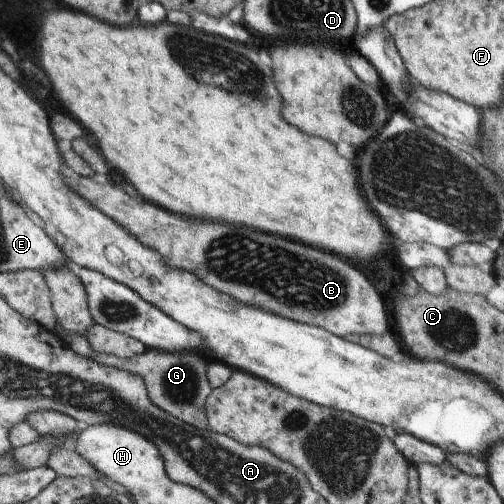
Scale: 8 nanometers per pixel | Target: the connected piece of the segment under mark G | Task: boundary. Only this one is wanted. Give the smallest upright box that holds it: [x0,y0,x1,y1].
[83,349,212,428]

